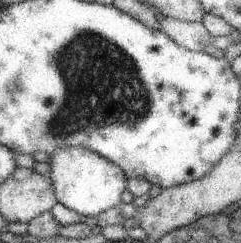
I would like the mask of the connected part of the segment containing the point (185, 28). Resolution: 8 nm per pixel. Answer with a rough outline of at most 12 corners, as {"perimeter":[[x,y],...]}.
{"perimeter":[[164,18],[160,28],[177,44],[204,51],[213,36],[203,22]]}

